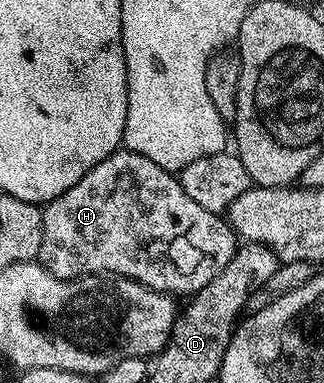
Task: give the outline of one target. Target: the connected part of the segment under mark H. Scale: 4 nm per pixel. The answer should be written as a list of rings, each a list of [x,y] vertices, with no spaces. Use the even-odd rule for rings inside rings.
[[[126,149],[114,151],[101,161],[73,189],[42,208],[43,236],[38,262],[58,279],[80,279],[83,275],[119,275],[169,296],[190,297],[205,289],[217,273],[233,261],[237,250],[235,230],[222,214],[197,205],[172,172],[153,165],[149,157]]]

